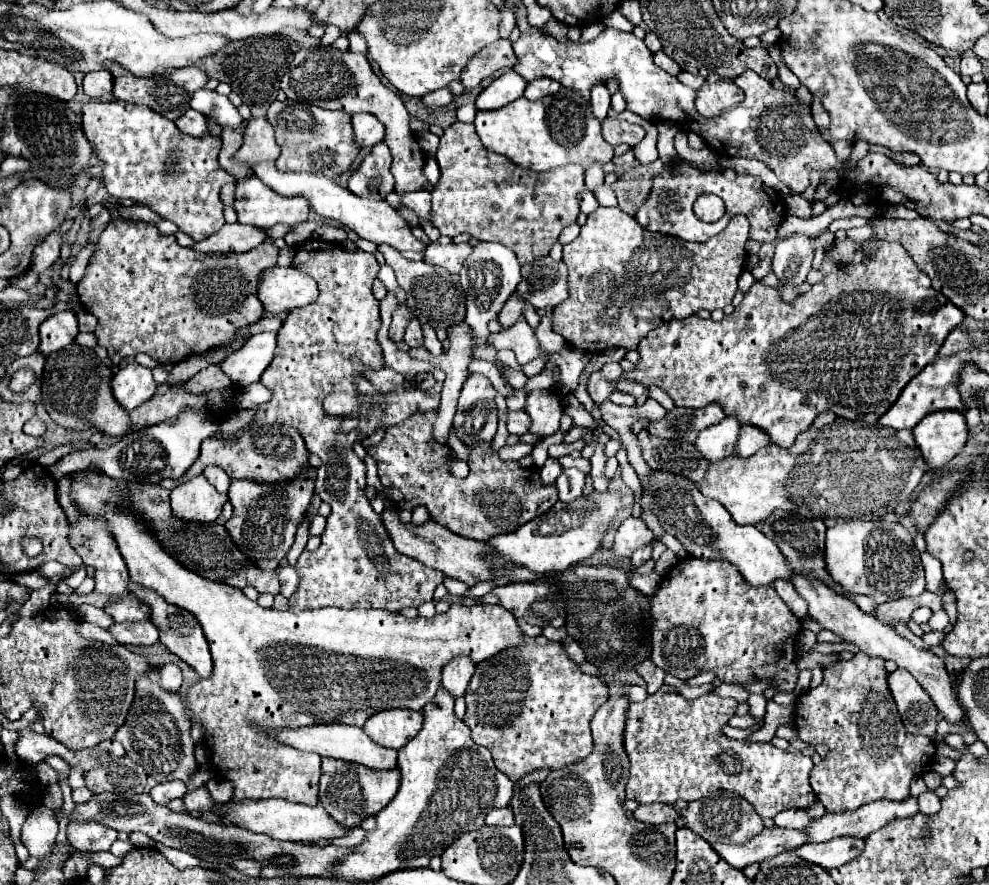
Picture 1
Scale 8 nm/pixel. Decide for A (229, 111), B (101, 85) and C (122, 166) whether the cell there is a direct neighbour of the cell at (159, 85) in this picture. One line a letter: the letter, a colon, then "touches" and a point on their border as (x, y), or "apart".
A: touches (191, 96)
B: touches (113, 80)
C: touches (147, 107)

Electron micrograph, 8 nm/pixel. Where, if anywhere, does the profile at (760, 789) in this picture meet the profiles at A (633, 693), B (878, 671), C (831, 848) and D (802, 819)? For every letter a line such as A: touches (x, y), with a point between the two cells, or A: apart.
A: touches (639, 700)
B: touches (810, 785)
C: apart
D: touches (788, 809)

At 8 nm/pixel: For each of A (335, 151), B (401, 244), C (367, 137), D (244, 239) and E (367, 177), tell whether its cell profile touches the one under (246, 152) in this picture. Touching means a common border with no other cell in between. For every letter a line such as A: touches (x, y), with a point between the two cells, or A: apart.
A: touches (274, 137)
B: touches (263, 161)
C: apart
D: apart
E: apart

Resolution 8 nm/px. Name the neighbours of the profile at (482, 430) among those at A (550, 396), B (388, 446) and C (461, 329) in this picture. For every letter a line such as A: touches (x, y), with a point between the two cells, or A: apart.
A: apart
B: touches (483, 443)
C: touches (458, 398)

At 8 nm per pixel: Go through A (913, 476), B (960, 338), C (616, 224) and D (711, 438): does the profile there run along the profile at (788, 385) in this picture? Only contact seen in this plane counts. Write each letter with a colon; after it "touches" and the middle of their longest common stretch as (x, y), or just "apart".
A: touches (793, 442)
B: touches (945, 340)
C: touches (664, 323)
D: touches (734, 417)

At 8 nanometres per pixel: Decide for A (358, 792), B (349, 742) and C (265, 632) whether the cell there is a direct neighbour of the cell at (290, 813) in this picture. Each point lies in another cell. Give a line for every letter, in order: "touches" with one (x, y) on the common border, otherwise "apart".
A: touches (333, 817)
B: apart
C: touches (276, 798)

